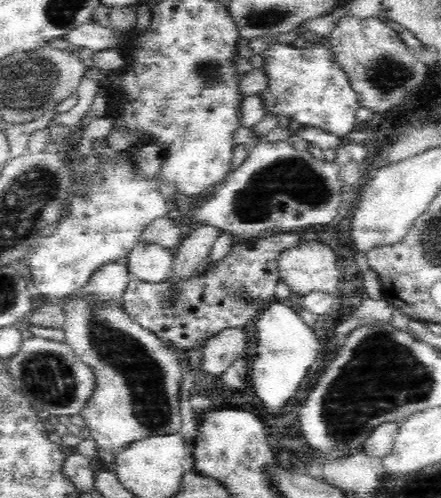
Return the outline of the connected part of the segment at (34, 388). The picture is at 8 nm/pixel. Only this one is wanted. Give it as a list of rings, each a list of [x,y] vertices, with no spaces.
[[[31,337],[7,363],[16,387],[26,394],[35,409],[46,410],[46,406],[62,408],[64,398],[64,421],[74,414],[82,414],[96,392],[96,373],[92,366],[82,361],[66,342]]]

